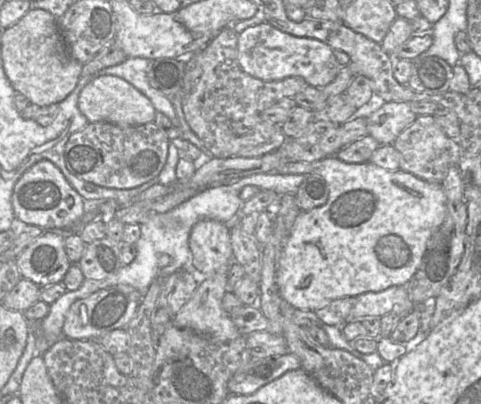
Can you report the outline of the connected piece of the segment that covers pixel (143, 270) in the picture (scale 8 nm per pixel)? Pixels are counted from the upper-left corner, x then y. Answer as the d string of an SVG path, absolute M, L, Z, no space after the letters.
M256 174L241 178L233 183L225 185L213 185L203 189L197 195L179 204L164 213L152 213L140 224L141 237L135 243L137 255L128 265L124 265L117 273L105 279L85 279L82 285L74 291L66 291L60 298L50 305L50 312L40 321L43 337L50 345L53 345L63 337L63 325L69 308L76 301L86 298L98 290L112 286L127 284L136 288L142 298L150 284L156 278L166 278L168 275L179 272L184 268L190 268L192 253L189 248L189 236L195 223L202 219L214 219L230 224L239 214L243 201L239 197L241 189L252 185L265 190L272 190L278 195L294 194L303 182L304 174Z

